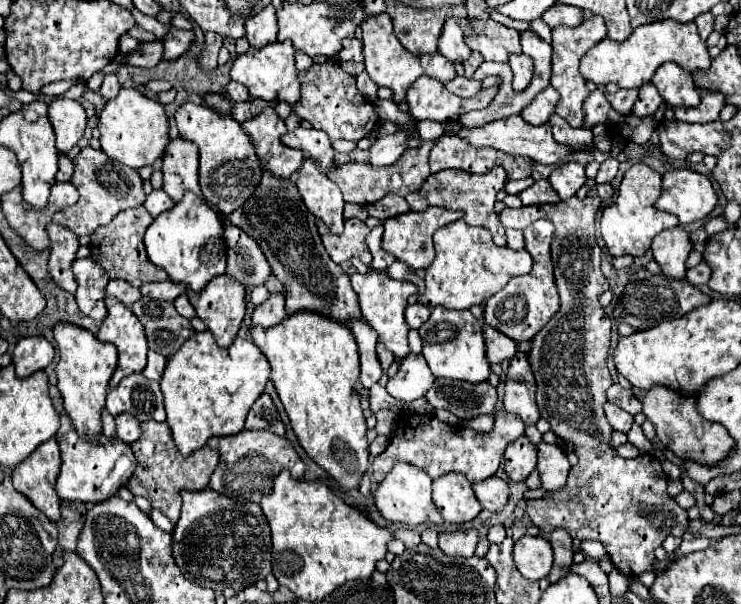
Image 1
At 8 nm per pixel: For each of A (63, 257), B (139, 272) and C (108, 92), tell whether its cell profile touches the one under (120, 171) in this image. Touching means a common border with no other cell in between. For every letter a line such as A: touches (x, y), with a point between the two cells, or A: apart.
A: touches (65, 227)
B: touches (115, 216)
C: apart

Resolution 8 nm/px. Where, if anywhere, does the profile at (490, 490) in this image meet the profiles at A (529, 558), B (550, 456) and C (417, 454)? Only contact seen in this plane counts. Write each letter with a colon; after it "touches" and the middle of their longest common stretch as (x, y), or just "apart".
A: apart
B: apart
C: touches (484, 479)

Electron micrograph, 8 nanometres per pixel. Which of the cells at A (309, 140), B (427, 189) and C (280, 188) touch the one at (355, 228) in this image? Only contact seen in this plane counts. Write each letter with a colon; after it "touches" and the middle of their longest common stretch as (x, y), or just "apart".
A: apart
B: apart
C: touches (323, 243)

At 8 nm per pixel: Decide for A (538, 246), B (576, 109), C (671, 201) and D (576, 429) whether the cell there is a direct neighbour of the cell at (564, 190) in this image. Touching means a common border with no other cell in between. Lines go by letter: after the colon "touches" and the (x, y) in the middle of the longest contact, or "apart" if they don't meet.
A: apart
B: apart
C: apart
D: touches (568, 197)

